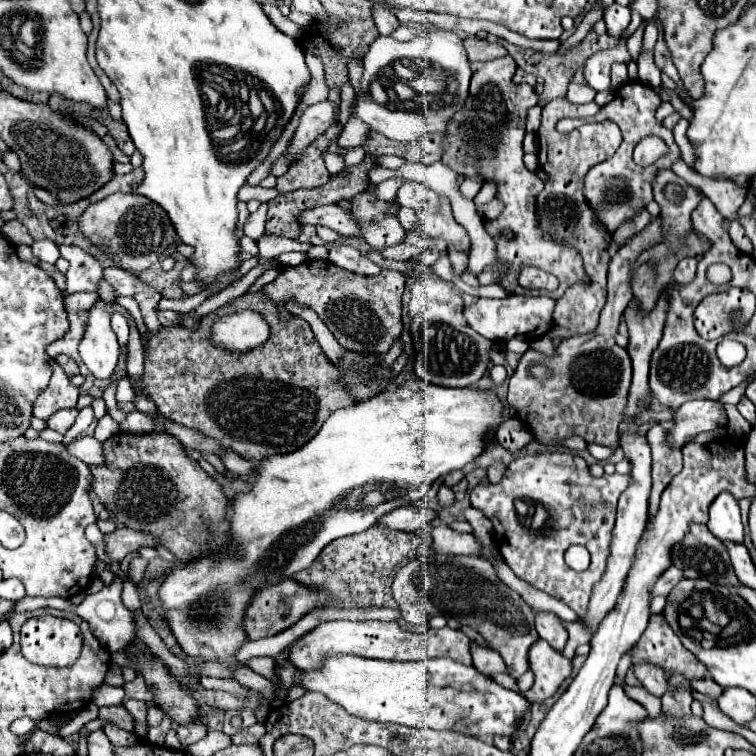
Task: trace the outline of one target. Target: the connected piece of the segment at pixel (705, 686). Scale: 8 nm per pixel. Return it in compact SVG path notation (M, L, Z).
M705 676L705 678L701 678L701 680L693 680L691 686L693 686L697 692L707 694L707 696L713 696L713 694L719 694L719 692L721 692L721 686L715 684L709 676Z

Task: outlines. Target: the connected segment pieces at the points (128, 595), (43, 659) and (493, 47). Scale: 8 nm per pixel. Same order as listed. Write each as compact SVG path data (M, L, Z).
M129 570L125 572L125 584L123 584L123 604L127 610L137 610L141 608L141 602L139 602L139 596L137 596L137 590L135 590L135 584L129 576Z
M35 616L29 618L21 628L21 652L23 656L41 666L71 666L77 662L83 646L81 628L73 620L55 616Z
M477 36L465 38L463 40L463 46L467 50L469 62L475 62L475 60L491 60L491 58L499 58L499 56L505 56L507 54L507 50L499 42L481 40Z

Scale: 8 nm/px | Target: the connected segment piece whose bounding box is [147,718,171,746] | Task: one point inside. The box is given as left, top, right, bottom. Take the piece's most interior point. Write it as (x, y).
(156, 735)

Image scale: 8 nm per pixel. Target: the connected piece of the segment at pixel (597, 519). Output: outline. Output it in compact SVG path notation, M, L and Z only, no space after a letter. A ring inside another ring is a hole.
M539 452L539 454L525 454L515 458L507 464L505 474L499 484L495 486L477 486L473 496L473 506L479 508L491 522L493 522L493 536L499 542L499 552L509 564L509 568L515 572L517 578L525 580L533 588L565 602L569 608L573 608L579 618L585 618L587 606L593 594L595 584L603 578L615 528L615 510L619 494L629 484L629 476L621 474L605 474L603 478L593 478L589 474L589 468L583 458L571 454L571 452ZM571 544L587 546L591 554L591 566L585 572L571 570L565 560L563 552Z

